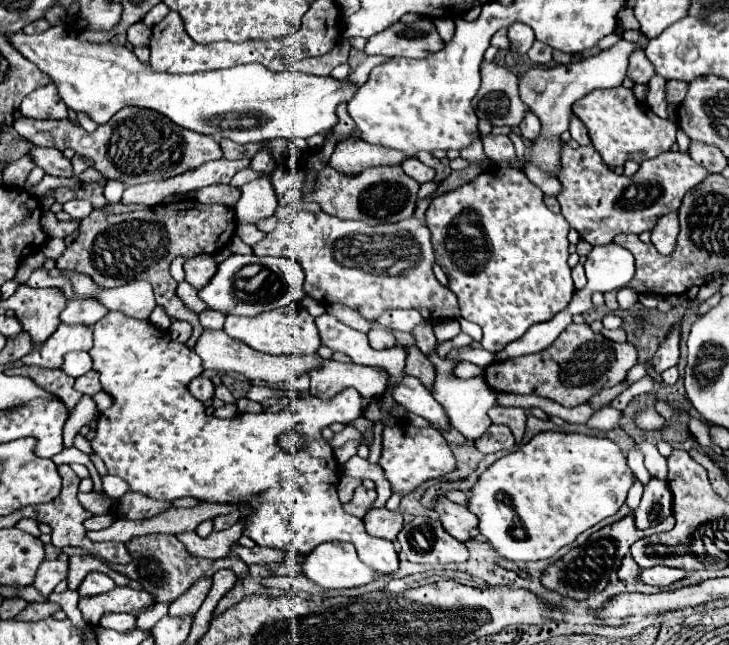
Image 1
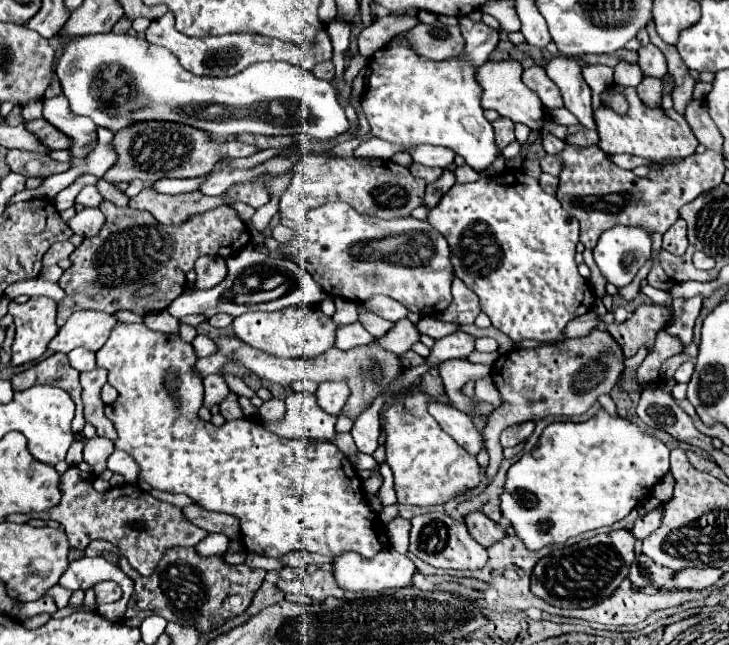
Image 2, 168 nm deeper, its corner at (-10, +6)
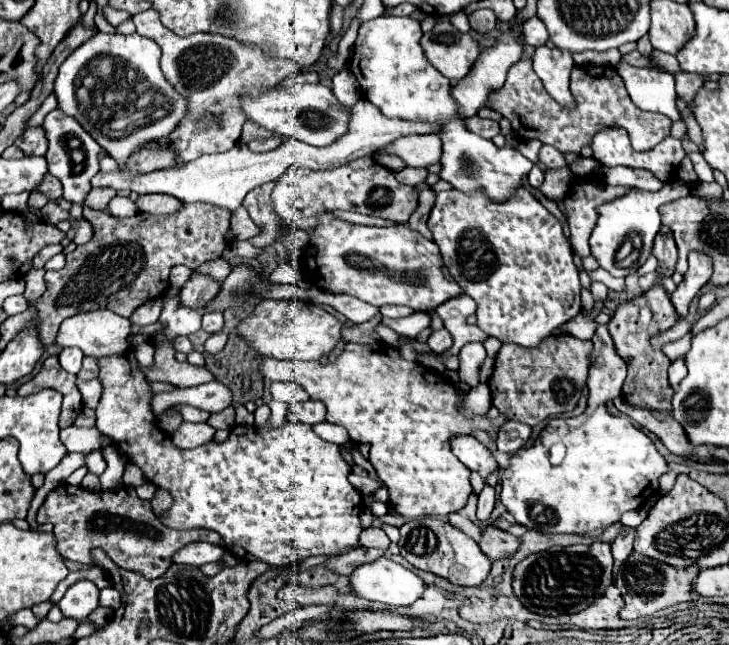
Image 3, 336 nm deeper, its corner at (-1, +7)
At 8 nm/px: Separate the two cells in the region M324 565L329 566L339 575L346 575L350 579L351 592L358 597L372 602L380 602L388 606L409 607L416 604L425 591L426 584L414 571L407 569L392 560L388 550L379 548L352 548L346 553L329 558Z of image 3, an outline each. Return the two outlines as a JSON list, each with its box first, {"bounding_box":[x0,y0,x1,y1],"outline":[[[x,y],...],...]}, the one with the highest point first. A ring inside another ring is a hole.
[{"bounding_box":[324,548,388,577],"outline":[[[352,548],[344,554],[329,558],[324,565],[329,566],[329,568],[339,575],[350,577],[350,574],[352,574],[357,567],[360,567],[360,565],[372,563],[372,561],[377,561],[380,557],[388,555],[388,550],[379,548]]]},{"bounding_box":[348,555,426,607],"outline":[[[391,555],[380,557],[372,563],[360,565],[348,578],[350,579],[351,592],[356,593],[358,597],[367,599],[371,603],[380,602],[394,607],[409,607],[416,604],[426,588],[425,581],[421,577],[392,560]]]}]

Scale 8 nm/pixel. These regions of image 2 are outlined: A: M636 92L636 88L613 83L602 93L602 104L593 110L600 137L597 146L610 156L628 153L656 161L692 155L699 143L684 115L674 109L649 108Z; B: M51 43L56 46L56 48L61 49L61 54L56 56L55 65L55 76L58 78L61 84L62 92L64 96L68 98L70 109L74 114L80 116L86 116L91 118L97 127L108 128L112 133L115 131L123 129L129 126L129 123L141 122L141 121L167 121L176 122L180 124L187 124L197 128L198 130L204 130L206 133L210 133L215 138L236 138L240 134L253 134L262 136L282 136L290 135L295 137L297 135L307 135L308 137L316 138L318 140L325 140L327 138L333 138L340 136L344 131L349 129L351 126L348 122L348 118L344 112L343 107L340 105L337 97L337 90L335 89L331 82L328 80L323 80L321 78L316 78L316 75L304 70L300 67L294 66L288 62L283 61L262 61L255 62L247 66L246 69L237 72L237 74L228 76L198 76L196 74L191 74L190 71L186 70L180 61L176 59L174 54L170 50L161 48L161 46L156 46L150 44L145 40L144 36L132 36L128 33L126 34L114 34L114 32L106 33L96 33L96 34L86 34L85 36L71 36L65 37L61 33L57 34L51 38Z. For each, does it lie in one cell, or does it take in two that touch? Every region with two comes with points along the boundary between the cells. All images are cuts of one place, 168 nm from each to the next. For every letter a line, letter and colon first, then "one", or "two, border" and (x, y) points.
A: two, border (607, 90), (620, 93), (625, 99), (627, 110), (624, 113), (620, 113), (602, 101)
B: one

